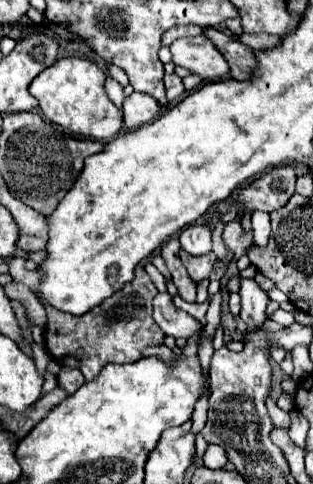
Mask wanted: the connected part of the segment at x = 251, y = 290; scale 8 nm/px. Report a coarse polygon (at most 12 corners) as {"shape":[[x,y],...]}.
{"shape":[[241,278],[241,318],[249,330],[267,318],[267,292]]}

